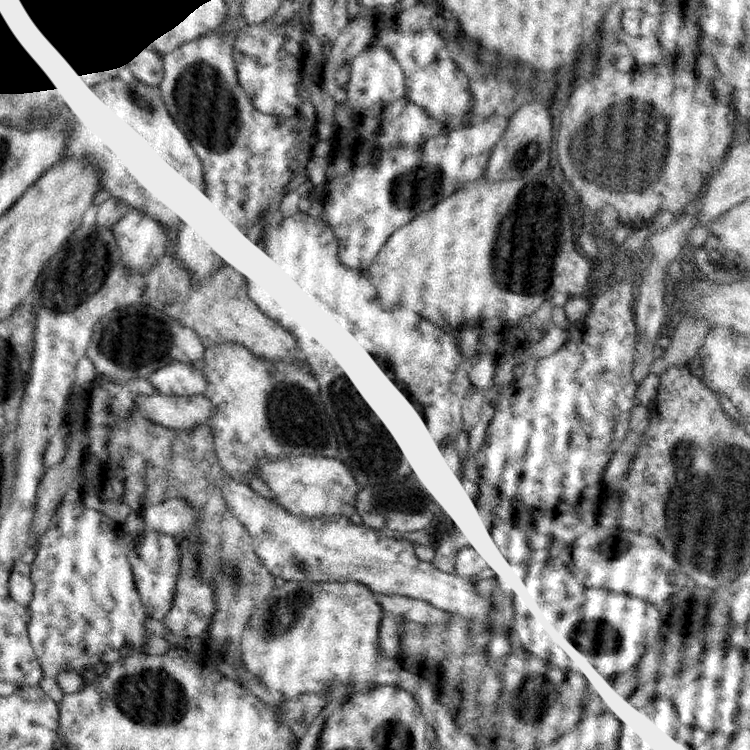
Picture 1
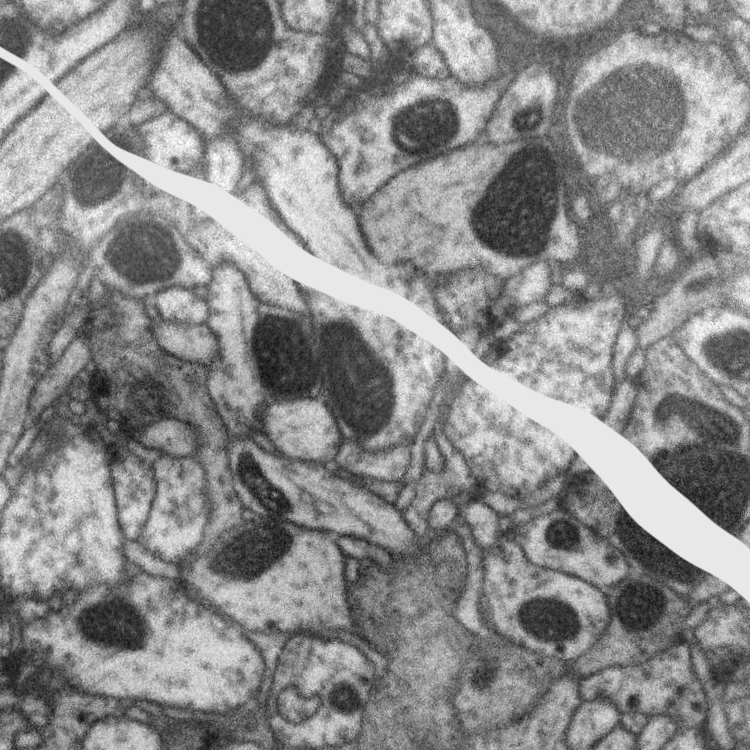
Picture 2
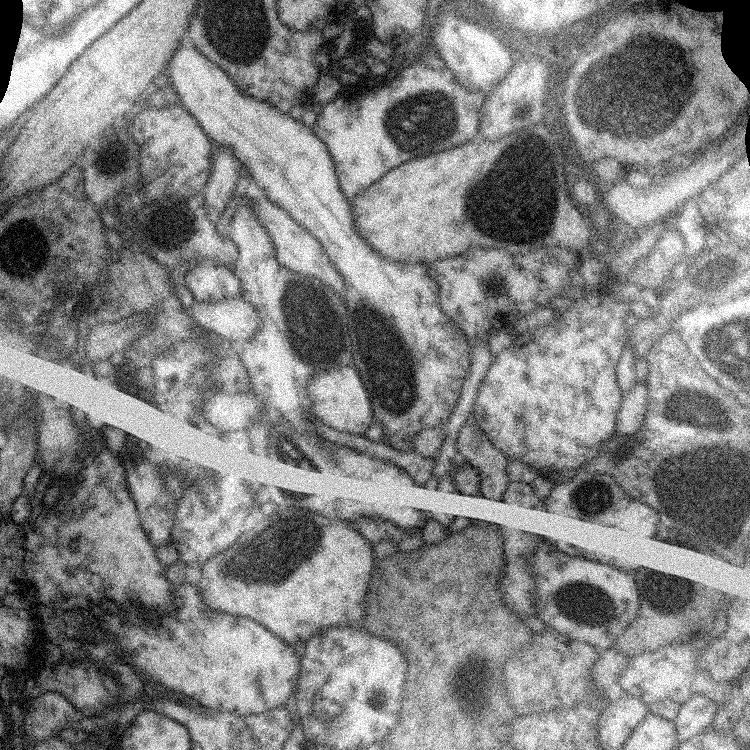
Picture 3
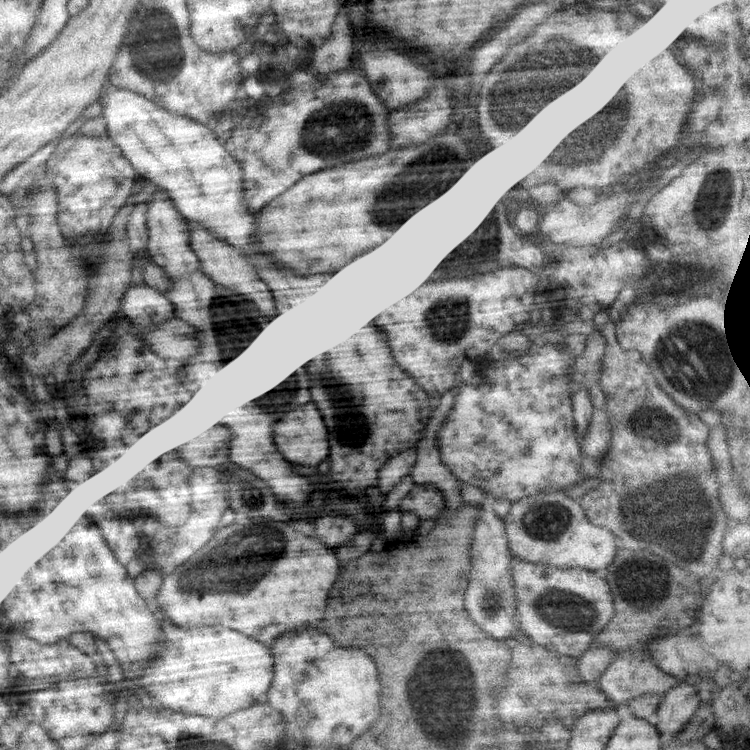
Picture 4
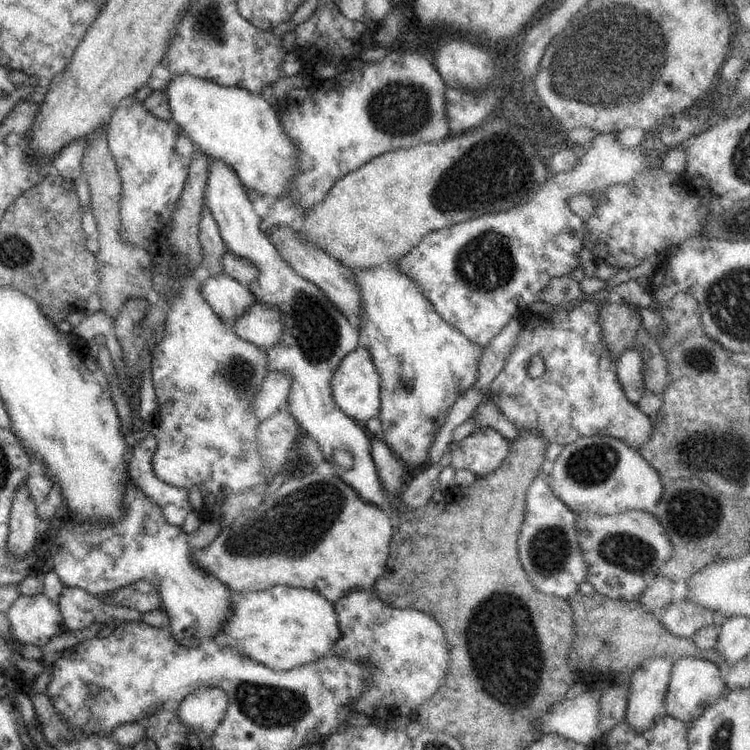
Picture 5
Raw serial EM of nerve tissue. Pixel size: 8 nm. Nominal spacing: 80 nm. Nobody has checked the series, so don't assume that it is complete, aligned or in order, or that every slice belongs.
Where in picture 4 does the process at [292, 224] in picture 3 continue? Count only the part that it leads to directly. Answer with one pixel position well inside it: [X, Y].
[226, 266]

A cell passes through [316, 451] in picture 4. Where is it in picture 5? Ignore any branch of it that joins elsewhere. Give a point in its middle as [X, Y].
[355, 383]

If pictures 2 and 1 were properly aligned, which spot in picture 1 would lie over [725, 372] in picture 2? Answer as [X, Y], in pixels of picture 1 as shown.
[739, 399]

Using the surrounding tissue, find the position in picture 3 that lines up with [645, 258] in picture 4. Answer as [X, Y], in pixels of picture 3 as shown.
[700, 249]

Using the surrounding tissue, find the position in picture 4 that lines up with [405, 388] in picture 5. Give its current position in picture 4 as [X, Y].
[357, 439]

